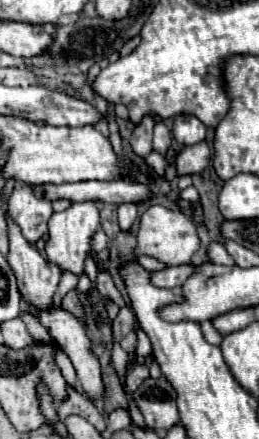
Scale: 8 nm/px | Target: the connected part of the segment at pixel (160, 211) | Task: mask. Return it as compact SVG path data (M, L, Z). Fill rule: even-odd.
M155 205L155 207L149 207L141 215L141 225L139 225L139 231L137 231L137 251L139 253L155 257L155 259L159 259L159 261L163 261L165 265L171 267L171 265L191 263L199 245L201 243L199 243L197 227L185 213Z

